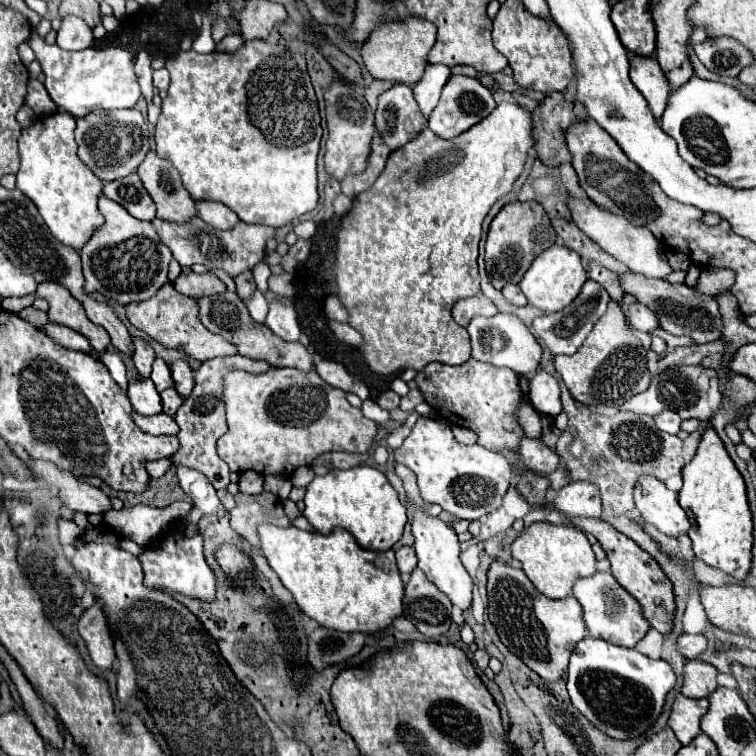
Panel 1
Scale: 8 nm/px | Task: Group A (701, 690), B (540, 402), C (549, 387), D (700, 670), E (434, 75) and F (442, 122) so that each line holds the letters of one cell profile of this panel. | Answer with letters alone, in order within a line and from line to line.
A D
B C
E
F

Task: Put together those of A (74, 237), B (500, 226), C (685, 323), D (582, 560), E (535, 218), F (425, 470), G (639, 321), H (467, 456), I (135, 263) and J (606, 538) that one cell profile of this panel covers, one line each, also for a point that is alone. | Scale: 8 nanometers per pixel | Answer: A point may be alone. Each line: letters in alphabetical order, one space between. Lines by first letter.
A
B E
C
D
F H
G
I
J

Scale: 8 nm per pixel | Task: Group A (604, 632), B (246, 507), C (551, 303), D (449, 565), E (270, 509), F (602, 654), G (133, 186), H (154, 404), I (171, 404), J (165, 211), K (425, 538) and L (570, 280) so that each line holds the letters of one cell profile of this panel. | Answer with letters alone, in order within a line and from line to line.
A
B E
C L
D K
F
G
H
I
J

